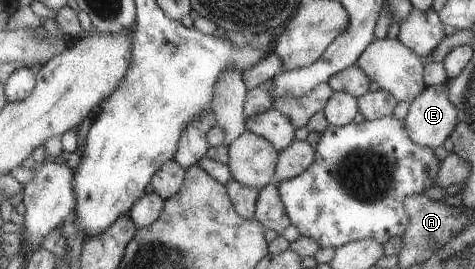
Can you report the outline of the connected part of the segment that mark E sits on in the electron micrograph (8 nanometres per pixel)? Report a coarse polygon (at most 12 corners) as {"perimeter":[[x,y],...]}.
{"perimeter":[[446,83],[425,87],[403,118],[417,145],[435,148],[459,114]]}

